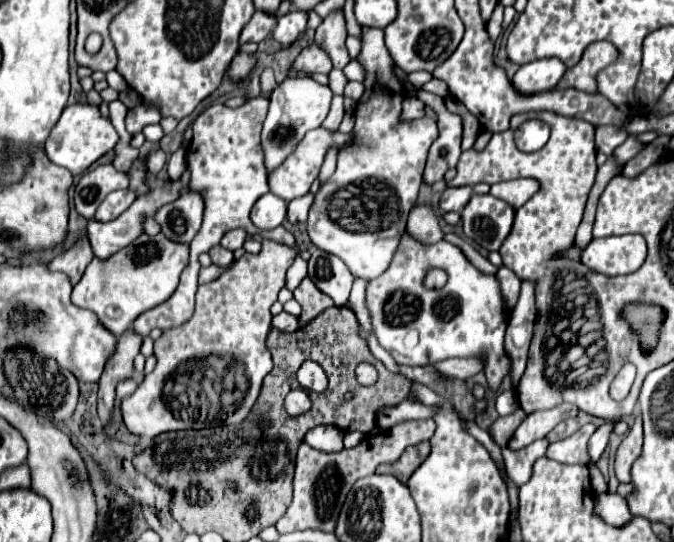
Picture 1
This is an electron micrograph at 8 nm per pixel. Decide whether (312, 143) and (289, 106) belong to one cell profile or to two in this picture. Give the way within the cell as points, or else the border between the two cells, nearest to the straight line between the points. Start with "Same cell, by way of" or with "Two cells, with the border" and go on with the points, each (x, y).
Two cells, with the border (269, 172), (280, 167), (294, 153), (295, 148), (298, 147), (306, 133), (322, 126)

